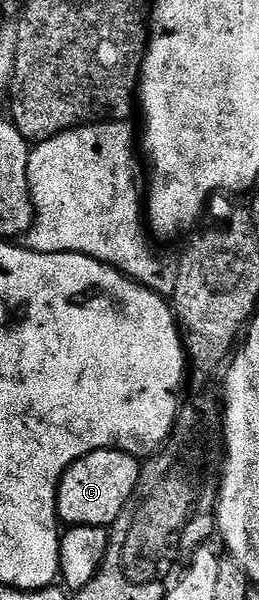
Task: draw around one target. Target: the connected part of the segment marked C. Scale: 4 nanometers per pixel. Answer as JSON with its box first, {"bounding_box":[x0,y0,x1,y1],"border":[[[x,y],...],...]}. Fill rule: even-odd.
{"bounding_box":[57,448,142,528],"border":[[[104,448],[79,458],[65,471],[61,484],[57,487],[58,521],[65,526],[99,526],[100,528],[111,526],[133,497],[135,486],[141,480],[141,470],[142,465],[138,457],[129,456],[126,452],[118,452],[116,448]]]}

